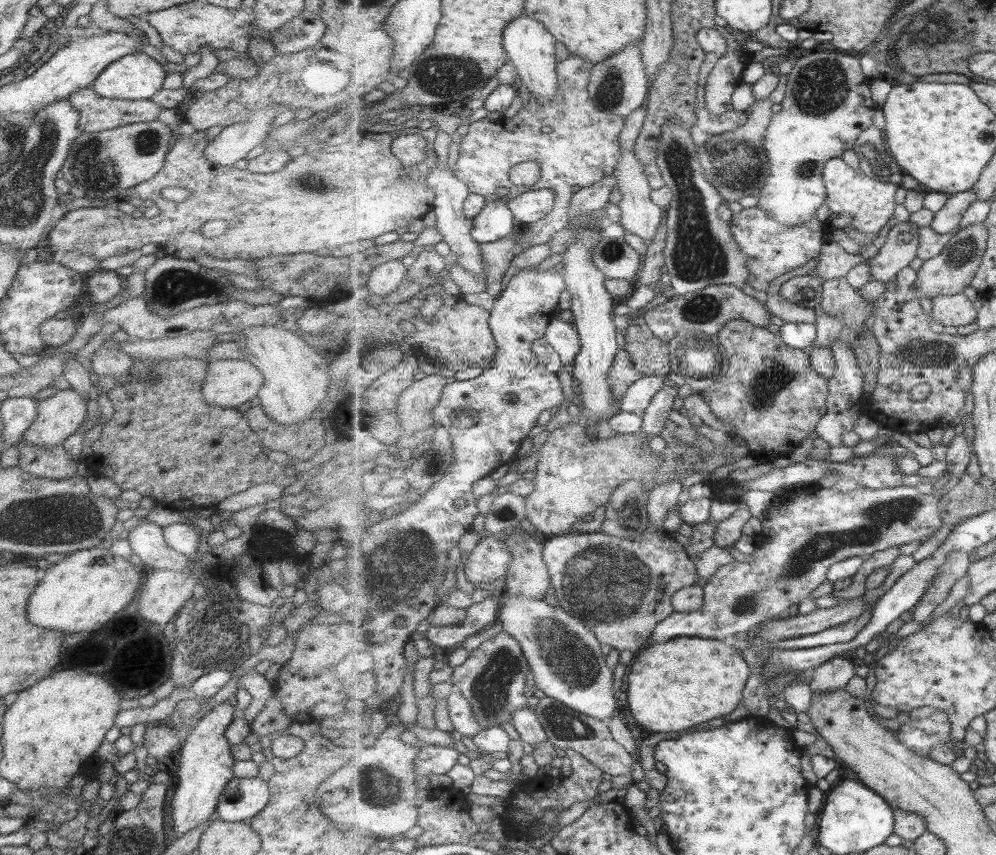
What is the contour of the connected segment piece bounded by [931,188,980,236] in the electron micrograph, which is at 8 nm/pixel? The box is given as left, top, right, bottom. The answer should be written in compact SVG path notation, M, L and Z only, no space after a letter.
M976 188L951 196L944 210L936 214L931 228L941 235L952 236L960 230L965 215L969 212L972 204L978 200L980 200L980 196L978 196Z

